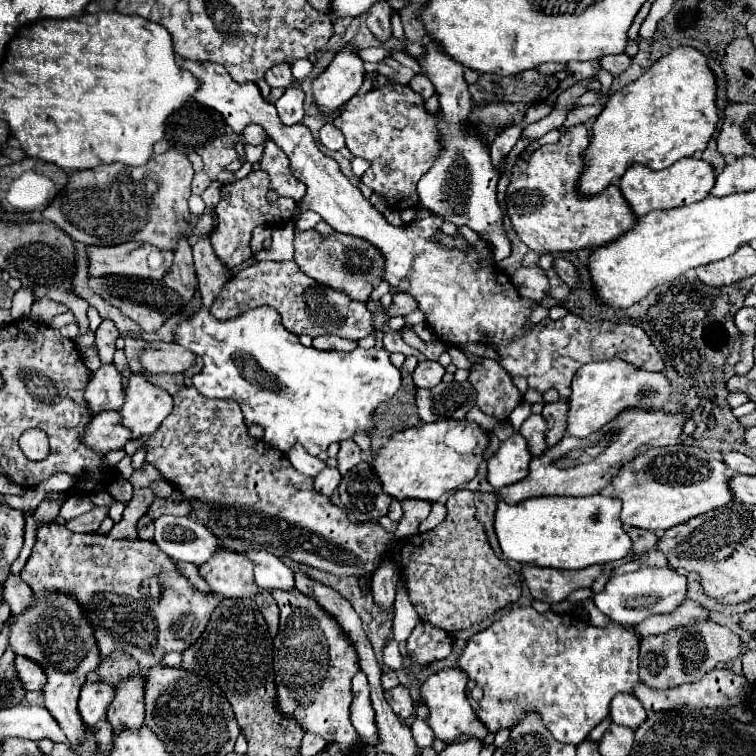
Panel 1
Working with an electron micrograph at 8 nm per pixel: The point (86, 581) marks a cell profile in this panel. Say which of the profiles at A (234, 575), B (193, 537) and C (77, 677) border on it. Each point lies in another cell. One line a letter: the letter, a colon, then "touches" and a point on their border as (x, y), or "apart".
A: touches (218, 593)
B: touches (163, 551)
C: touches (82, 609)

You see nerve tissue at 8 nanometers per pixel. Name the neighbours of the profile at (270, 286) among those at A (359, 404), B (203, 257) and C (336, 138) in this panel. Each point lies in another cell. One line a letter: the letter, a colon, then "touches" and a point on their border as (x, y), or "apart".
A: touches (254, 308)
B: touches (219, 291)
C: apart

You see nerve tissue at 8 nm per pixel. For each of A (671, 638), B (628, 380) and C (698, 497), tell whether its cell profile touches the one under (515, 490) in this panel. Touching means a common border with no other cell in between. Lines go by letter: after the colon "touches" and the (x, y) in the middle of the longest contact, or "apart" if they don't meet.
A: apart
B: touches (613, 418)
C: touches (637, 455)

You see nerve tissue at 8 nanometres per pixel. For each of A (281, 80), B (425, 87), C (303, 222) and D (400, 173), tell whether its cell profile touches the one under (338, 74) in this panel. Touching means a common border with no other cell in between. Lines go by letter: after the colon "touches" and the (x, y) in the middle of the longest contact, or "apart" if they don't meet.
A: apart
B: apart
C: apart
D: touches (350, 98)

